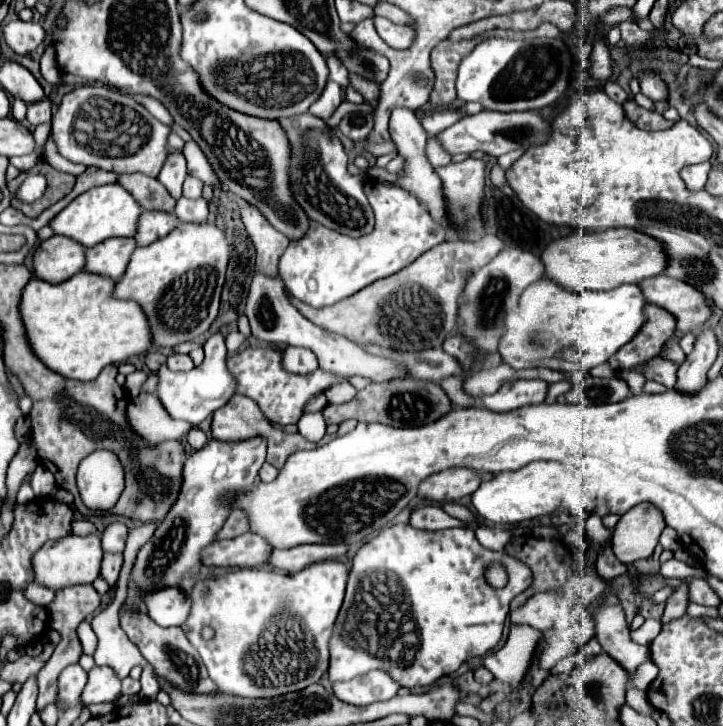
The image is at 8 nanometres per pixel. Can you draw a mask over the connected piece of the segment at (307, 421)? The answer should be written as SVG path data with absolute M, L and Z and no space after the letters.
M322 409L316 413L304 413L298 421L298 431L312 443L318 443L326 435L326 419Z

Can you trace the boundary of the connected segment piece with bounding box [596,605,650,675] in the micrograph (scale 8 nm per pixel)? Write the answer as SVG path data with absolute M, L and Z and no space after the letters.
M620 605L602 607L596 613L596 639L602 649L614 657L630 675L634 669L650 659L650 651L646 645L638 645L630 639L630 629L624 619L624 611Z

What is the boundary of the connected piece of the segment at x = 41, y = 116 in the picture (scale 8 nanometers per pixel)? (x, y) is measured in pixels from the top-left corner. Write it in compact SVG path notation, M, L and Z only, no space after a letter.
M42 99L42 101L36 101L36 103L30 103L28 105L28 121L30 125L38 125L38 123L44 123L44 121L50 121L50 101L48 99Z

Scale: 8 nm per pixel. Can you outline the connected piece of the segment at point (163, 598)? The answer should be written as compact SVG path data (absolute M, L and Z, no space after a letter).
M164 589L146 597L146 609L162 627L182 625L190 613L190 597L180 589Z

